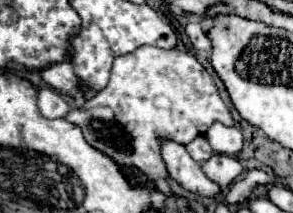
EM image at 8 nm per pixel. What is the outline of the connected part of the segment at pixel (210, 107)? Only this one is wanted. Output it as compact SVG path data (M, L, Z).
M149 45L117 57L107 87L85 101L83 107L69 111L65 119L83 131L93 149L109 155L119 167L137 169L139 175L127 177L133 187L157 187L159 181L169 179L161 159L161 139L187 145L197 135L205 135L215 121L233 125L231 111L221 99L213 77L193 55Z

